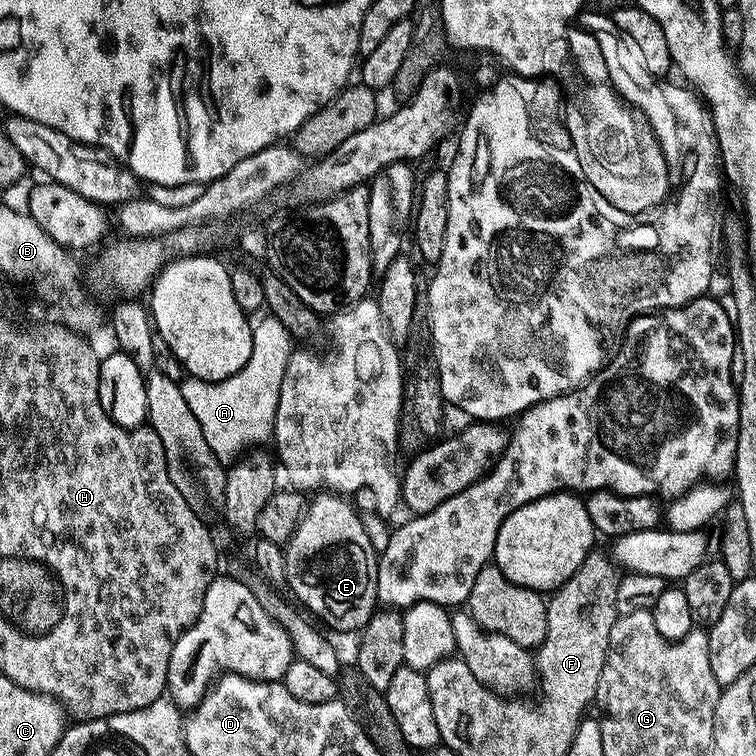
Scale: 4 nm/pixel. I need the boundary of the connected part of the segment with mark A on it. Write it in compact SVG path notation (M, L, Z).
M271 314L261 315L260 318L254 324L250 358L246 366L238 370L238 374L218 382L191 378L179 382L186 406L190 406L194 418L198 418L198 426L202 426L202 438L206 438L206 446L210 446L214 458L218 458L218 462L225 466L231 465L245 450L263 445L260 444L263 440L273 439L282 374L286 374L286 362L294 347L294 337Z

